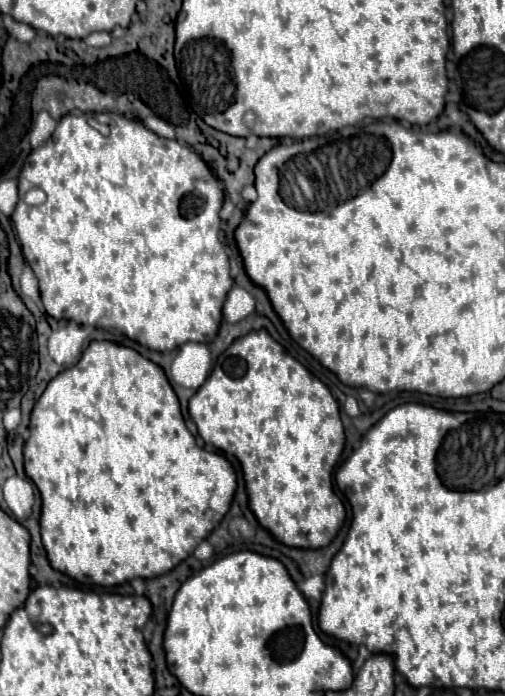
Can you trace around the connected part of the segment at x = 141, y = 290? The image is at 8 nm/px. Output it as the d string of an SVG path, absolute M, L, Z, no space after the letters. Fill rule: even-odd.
M120 112L66 114L64 118L60 118L58 128L50 136L50 140L38 146L30 154L30 158L26 158L24 170L20 172L20 178L18 178L18 190L20 190L20 202L18 201L18 206L12 214L12 220L16 224L16 234L20 238L24 258L32 266L40 282L40 294L42 294L42 302L44 302L48 316L56 320L60 318L74 320L82 326L104 326L104 328L114 326L118 332L126 334L128 338L148 346L150 350L160 350L160 352L170 352L186 344L188 340L190 342L212 342L216 338L218 326L222 322L222 304L234 284L234 278L230 276L230 258L226 254L224 244L218 238L218 232L222 226L220 210L224 206L226 196L212 168L190 146L180 144L176 140L162 138L154 134L152 130L148 130L142 122L126 118ZM90 118L98 123L97 127L91 125ZM42 190L48 196L44 204L41 204Z

